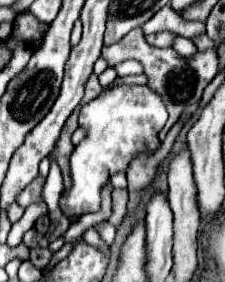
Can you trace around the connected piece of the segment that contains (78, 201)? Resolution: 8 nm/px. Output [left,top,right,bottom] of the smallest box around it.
[60,85,168,217]

